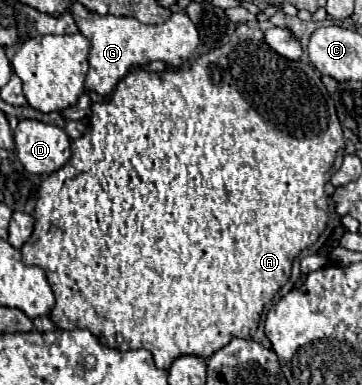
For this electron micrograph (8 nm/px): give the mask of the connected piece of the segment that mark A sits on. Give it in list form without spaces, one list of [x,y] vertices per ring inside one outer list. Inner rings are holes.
[[[239,23],[235,33],[231,35],[229,43],[225,43],[223,47],[217,47],[217,49],[211,49],[203,55],[197,57],[197,61],[189,67],[189,69],[177,69],[177,71],[163,71],[163,73],[155,73],[155,71],[147,71],[145,67],[137,67],[137,69],[131,69],[129,75],[125,79],[119,81],[119,85],[115,87],[115,91],[109,95],[107,101],[103,103],[93,103],[91,105],[91,117],[89,117],[89,127],[87,127],[87,133],[79,139],[75,139],[71,143],[71,161],[61,167],[59,171],[47,175],[39,187],[39,199],[37,199],[37,205],[35,205],[35,229],[33,229],[33,235],[29,237],[29,241],[21,247],[21,253],[23,253],[23,263],[25,265],[37,265],[45,271],[47,275],[47,281],[55,293],[55,307],[49,315],[49,319],[61,327],[61,329],[89,329],[103,345],[107,347],[113,347],[113,349],[119,349],[123,351],[123,341],[129,343],[129,349],[149,349],[153,353],[153,359],[155,359],[155,365],[159,369],[169,369],[173,359],[181,357],[181,355],[197,355],[197,357],[211,357],[215,351],[219,351],[221,347],[225,347],[233,337],[241,337],[241,339],[251,339],[259,327],[259,321],[261,321],[261,313],[263,313],[263,307],[267,303],[273,301],[275,293],[287,283],[289,275],[291,275],[291,263],[293,259],[307,247],[311,247],[317,237],[325,231],[327,227],[327,195],[325,195],[325,183],[331,179],[331,175],[339,169],[339,163],[343,161],[343,155],[345,155],[345,139],[343,139],[343,131],[341,131],[341,125],[339,125],[339,119],[335,115],[335,107],[333,107],[333,101],[325,89],[325,85],[321,83],[321,73],[311,65],[311,63],[303,63],[303,61],[289,61],[289,59],[283,59],[279,53],[271,51],[271,47],[265,43],[263,39],[263,31],[259,27],[249,27],[247,23]],[[231,69],[237,69],[235,77],[231,73]]]

